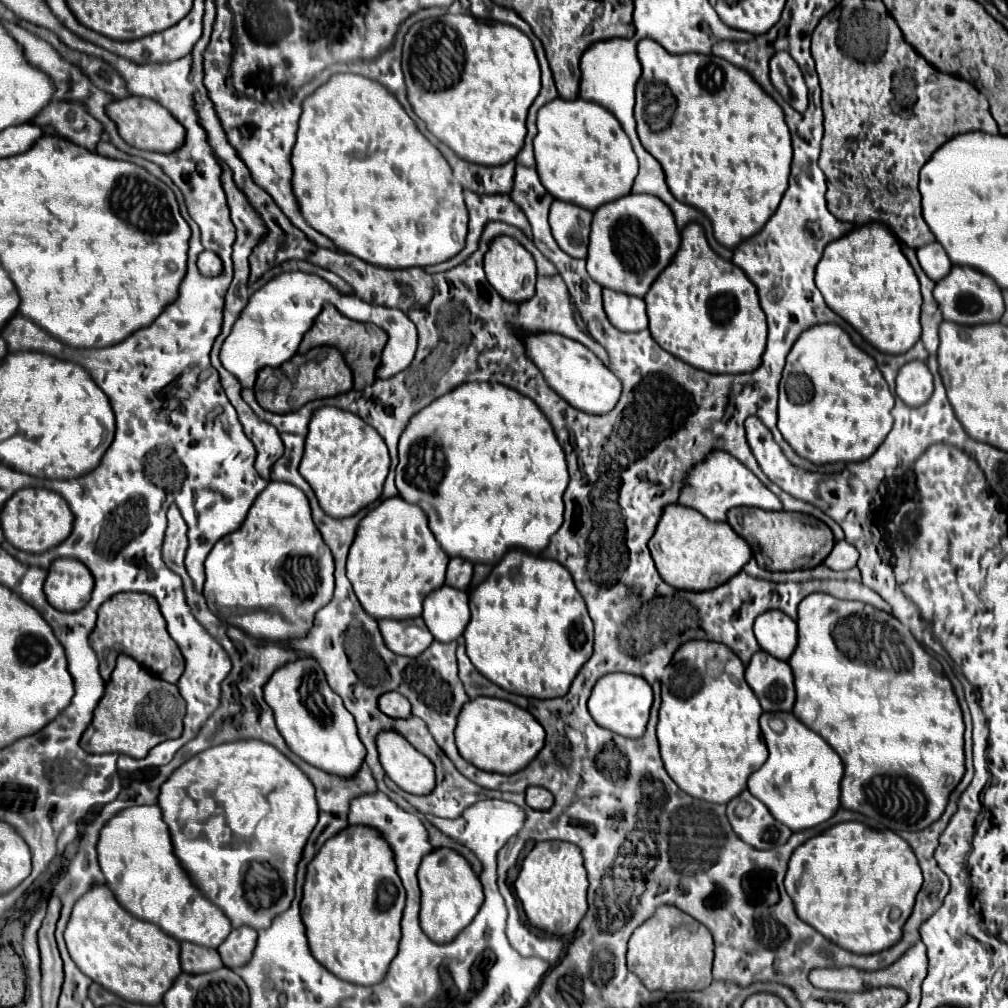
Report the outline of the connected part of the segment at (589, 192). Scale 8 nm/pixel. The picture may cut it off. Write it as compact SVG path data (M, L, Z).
M557 98L557 100L545 104L545 108L541 108L541 112L537 116L537 130L539 132L533 140L535 162L537 162L535 168L539 172L541 184L553 198L571 202L575 206L595 212L599 206L613 202L621 196L627 196L631 192L633 180L637 176L637 156L631 148L627 134L623 132L621 124L617 122L617 118L603 106L581 100L581 98L569 100L569 102Z

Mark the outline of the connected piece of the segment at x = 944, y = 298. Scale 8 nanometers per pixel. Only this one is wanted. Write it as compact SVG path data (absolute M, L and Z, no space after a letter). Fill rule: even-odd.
M953 266L951 272L935 284L933 296L941 308L943 318L949 322L955 322L955 324L971 324L973 326L973 324L999 322L1005 312L1001 292L997 292L997 288L993 288L993 284L989 284L989 280L985 280L985 276L981 276L981 272L973 272L973 268Z

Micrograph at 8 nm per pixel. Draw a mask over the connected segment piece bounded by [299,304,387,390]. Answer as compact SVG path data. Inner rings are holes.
M325 304L323 310L321 310L321 314L315 318L311 330L301 340L299 354L305 354L305 352L309 352L309 348L323 346L323 344L337 348L339 352L343 352L347 356L347 366L353 372L353 384L355 384L353 388L361 390L361 388L365 388L365 386L369 386L369 384L375 382L375 368L379 364L381 350L383 350L385 342L387 342L387 334L379 326L349 320L349 318L341 316L331 304Z

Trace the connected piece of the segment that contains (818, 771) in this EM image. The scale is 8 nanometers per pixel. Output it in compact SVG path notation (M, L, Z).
M789 712L773 714L785 722L783 732L773 732L769 728L771 714L761 716L761 732L769 748L767 762L749 776L749 792L761 800L773 818L781 824L797 830L813 828L829 820L839 808L839 784L843 778L843 762L837 752L803 722L799 722Z

